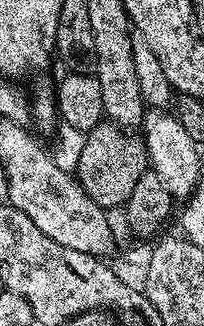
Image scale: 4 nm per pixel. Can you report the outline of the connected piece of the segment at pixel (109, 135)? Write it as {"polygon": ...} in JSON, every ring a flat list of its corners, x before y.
{"polygon":[[102,121,92,131,85,134,85,150,81,153,81,161,74,174,83,192,98,207,112,209,122,208,129,201,129,193,137,181,149,170,147,161,147,145,138,134,117,126,110,121]]}

